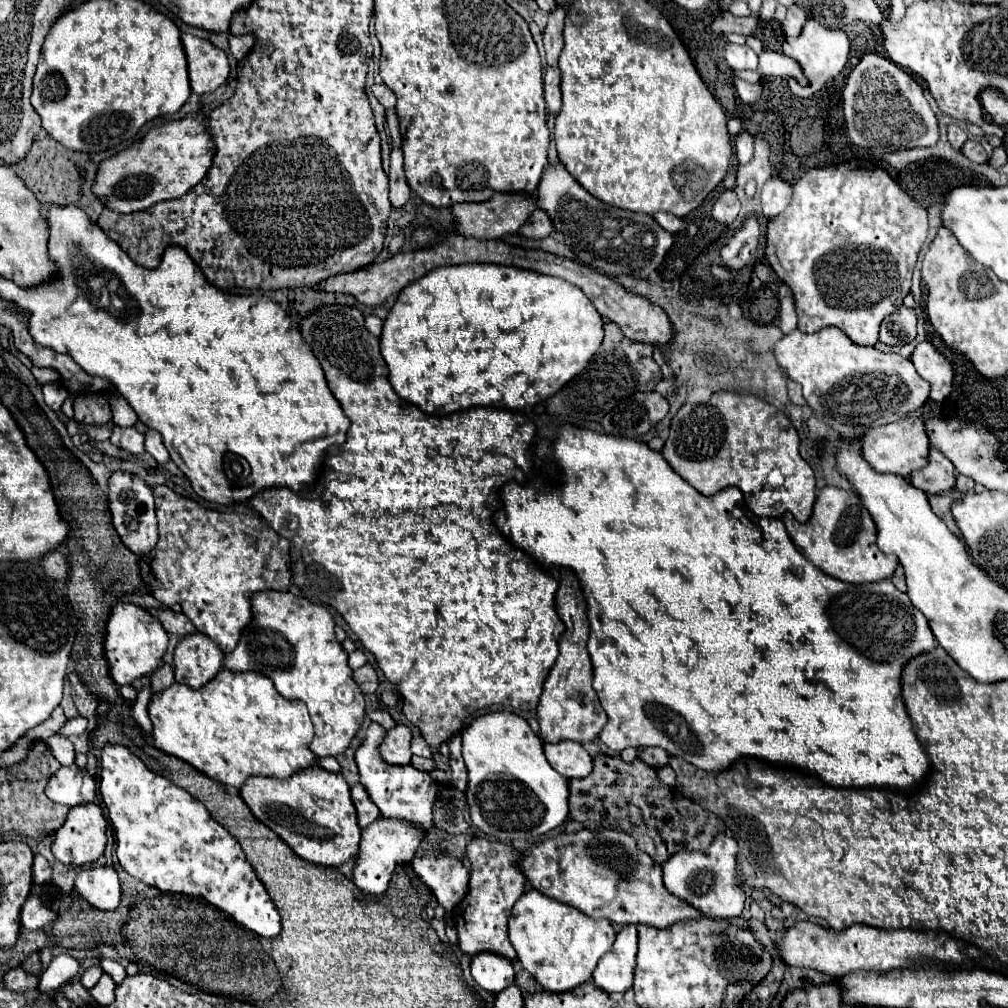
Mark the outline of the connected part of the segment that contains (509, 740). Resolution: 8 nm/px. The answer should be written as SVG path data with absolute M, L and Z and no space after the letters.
M509 711L487 713L473 719L471 725L467 725L461 731L461 737L463 737L463 759L469 771L469 783L465 791L469 817L471 823L481 833L495 837L503 843L533 841L539 835L545 835L567 821L567 813L569 813L567 779L547 763L541 749L541 739L531 731L531 727L523 717Z

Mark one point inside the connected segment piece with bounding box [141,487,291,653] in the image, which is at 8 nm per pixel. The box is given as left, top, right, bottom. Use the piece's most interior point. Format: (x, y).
(210, 565)

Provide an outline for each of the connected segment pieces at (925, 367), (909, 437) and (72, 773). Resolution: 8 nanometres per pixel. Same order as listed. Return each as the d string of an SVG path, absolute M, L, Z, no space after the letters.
M919 343L911 353L911 363L915 365L917 373L931 385L933 401L943 401L951 393L953 369L947 363L947 359L935 351L931 343Z
M905 417L883 427L869 429L863 437L863 457L877 473L895 473L909 477L911 471L917 471L929 463L929 437L925 433L925 423L915 417Z
M77 765L61 767L49 779L45 793L55 803L63 803L69 807L85 805L95 801L95 781L87 771L79 769Z

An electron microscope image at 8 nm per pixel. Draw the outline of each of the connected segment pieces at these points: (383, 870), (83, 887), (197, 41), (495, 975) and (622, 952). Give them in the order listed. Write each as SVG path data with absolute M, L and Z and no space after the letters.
M379 817L377 821L373 821L361 833L357 867L353 869L353 883L369 895L385 893L385 887L387 887L395 867L401 863L413 861L425 835L427 835L425 829L417 829L417 825L409 825L409 821L393 821L393 819L385 819L385 817Z
M95 867L79 871L75 879L75 889L79 895L97 909L115 909L119 905L121 887L119 877L113 867Z
M181 35L181 41L187 53L191 91L203 95L223 85L229 75L229 61L225 51L195 35Z
M477 953L471 961L471 975L475 983L489 993L499 993L515 983L513 963L495 953Z
M627 925L617 933L617 941L611 951L605 953L599 965L593 971L595 985L613 995L625 993L633 987L635 973L635 957L637 957L637 929L635 925Z

